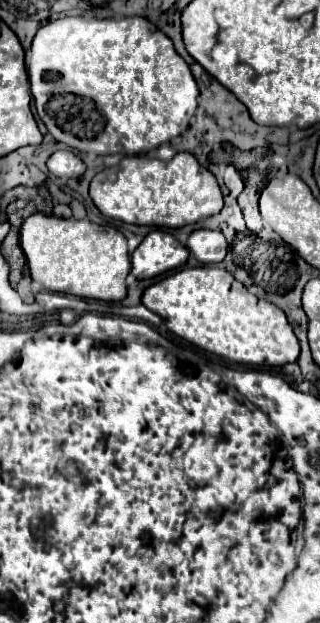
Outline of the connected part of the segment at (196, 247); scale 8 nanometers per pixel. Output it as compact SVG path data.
M196 229L190 233L186 247L200 263L220 263L226 257L228 243L220 231Z

